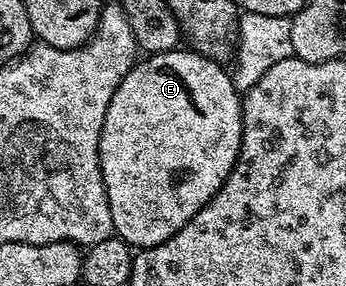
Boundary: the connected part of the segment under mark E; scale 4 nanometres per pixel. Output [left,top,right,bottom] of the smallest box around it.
[99,48,242,248]

